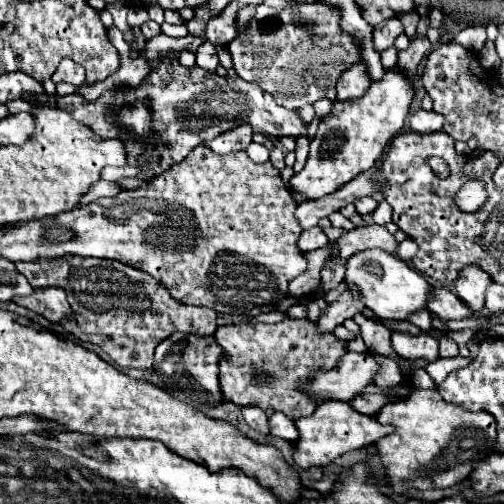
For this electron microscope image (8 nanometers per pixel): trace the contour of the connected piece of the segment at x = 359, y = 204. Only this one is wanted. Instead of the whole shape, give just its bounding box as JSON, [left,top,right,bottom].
[353,197,377,215]

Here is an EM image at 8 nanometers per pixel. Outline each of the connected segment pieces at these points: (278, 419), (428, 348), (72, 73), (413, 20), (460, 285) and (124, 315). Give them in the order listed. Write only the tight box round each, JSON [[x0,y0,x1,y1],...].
[[269,413,297,443],[391,331,439,361],[51,59,85,87],[399,11,419,37],[455,265,489,313],[29,255,217,369]]

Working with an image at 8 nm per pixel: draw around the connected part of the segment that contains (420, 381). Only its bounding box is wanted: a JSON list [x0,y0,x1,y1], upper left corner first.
[413,369,435,389]

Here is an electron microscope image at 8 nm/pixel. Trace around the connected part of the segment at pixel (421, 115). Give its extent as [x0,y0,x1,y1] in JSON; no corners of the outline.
[409,109,443,133]

